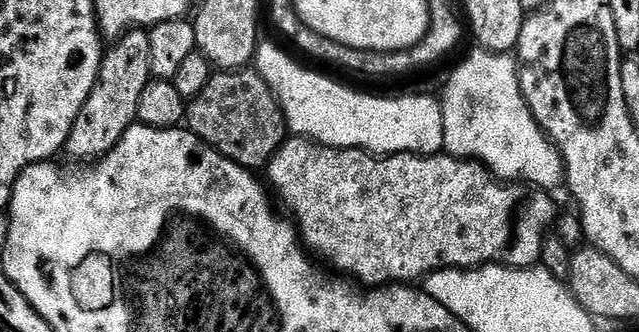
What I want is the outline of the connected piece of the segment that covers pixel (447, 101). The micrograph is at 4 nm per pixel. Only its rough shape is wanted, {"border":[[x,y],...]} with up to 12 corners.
{"border":[[475,51],[441,93],[443,150],[500,180],[564,181],[510,53]]}

